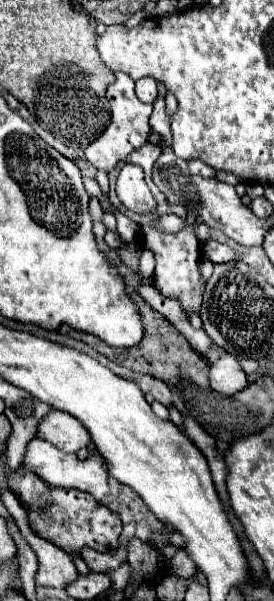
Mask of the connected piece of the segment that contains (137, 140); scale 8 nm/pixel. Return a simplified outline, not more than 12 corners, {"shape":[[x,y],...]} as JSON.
{"shape":[[116,72],[108,88],[112,122],[84,154],[110,172],[148,142],[152,104]]}

